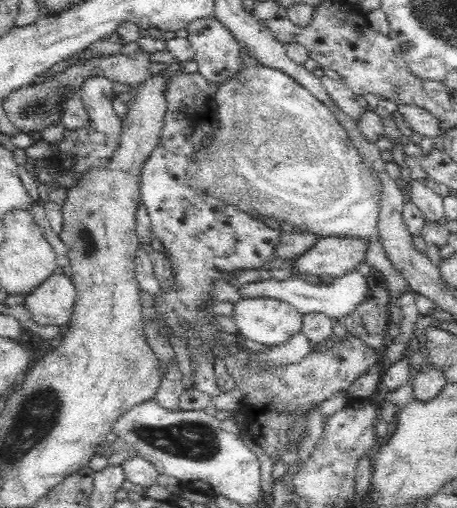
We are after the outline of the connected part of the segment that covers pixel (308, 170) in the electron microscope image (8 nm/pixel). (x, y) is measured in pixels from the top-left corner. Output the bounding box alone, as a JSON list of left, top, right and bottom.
[189,65,412,297]

